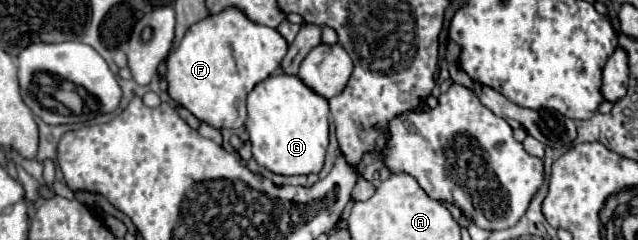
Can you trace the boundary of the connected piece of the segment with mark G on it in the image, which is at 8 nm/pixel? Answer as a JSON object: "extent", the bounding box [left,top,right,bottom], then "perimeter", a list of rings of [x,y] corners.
{"extent":[247,75,329,175],"perimeter":[[[271,75],[247,97],[247,133],[253,159],[277,175],[319,173],[329,145],[329,105],[293,75]]]}

